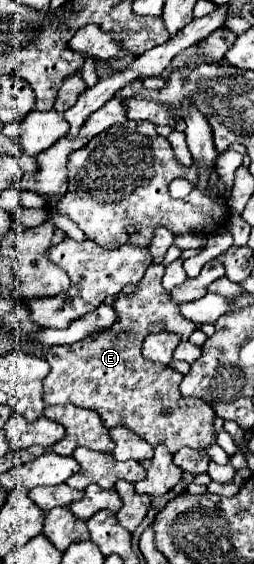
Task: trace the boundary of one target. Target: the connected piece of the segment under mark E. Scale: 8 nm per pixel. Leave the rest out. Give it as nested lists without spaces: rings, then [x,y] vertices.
[[[150,265],[138,283],[140,289],[134,295],[122,295],[114,301],[118,321],[98,337],[84,337],[72,345],[46,349],[46,361],[52,371],[44,379],[44,403],[72,403],[94,409],[106,427],[122,425],[154,447],[166,445],[170,453],[176,453],[180,447],[208,449],[216,443],[214,409],[202,399],[182,397],[178,391],[182,375],[172,367],[140,357],[140,345],[148,335],[148,325],[164,323],[168,331],[178,333],[182,341],[187,341],[196,329],[194,323],[178,315],[178,303],[174,303],[162,287],[162,275],[164,265]]]

